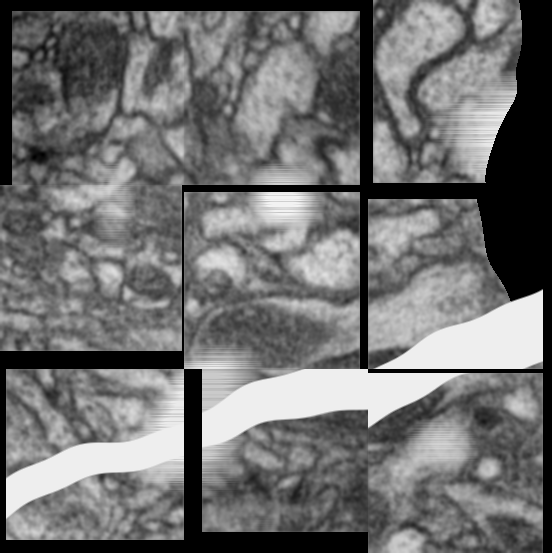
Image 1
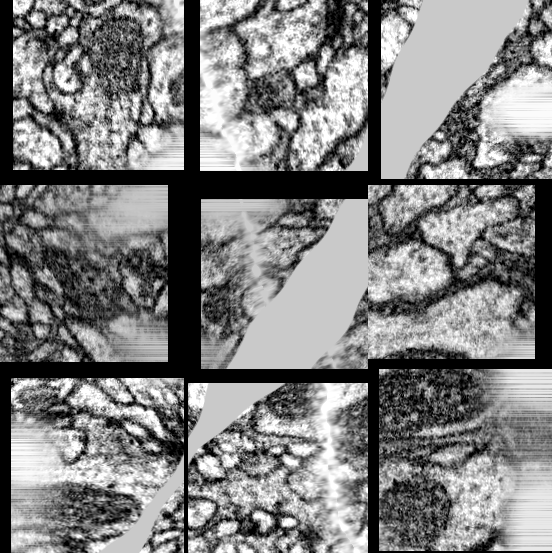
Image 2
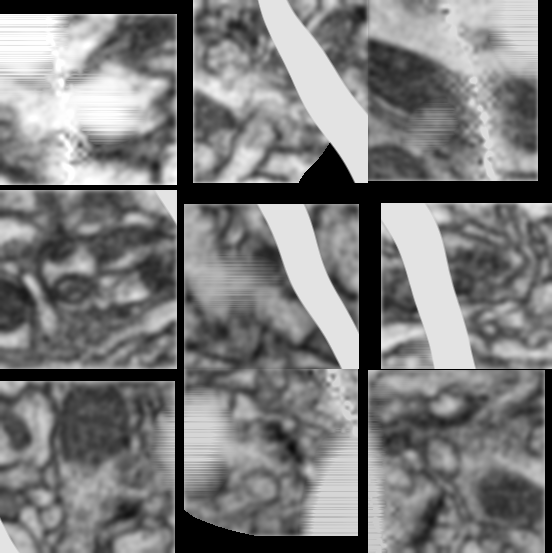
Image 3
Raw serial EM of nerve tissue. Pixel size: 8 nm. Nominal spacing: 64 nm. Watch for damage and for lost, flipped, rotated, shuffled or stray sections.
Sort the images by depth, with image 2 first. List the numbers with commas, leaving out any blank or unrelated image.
2, 3, 1

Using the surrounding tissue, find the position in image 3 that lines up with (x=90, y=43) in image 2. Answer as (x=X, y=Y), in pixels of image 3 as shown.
(x=124, y=431)

